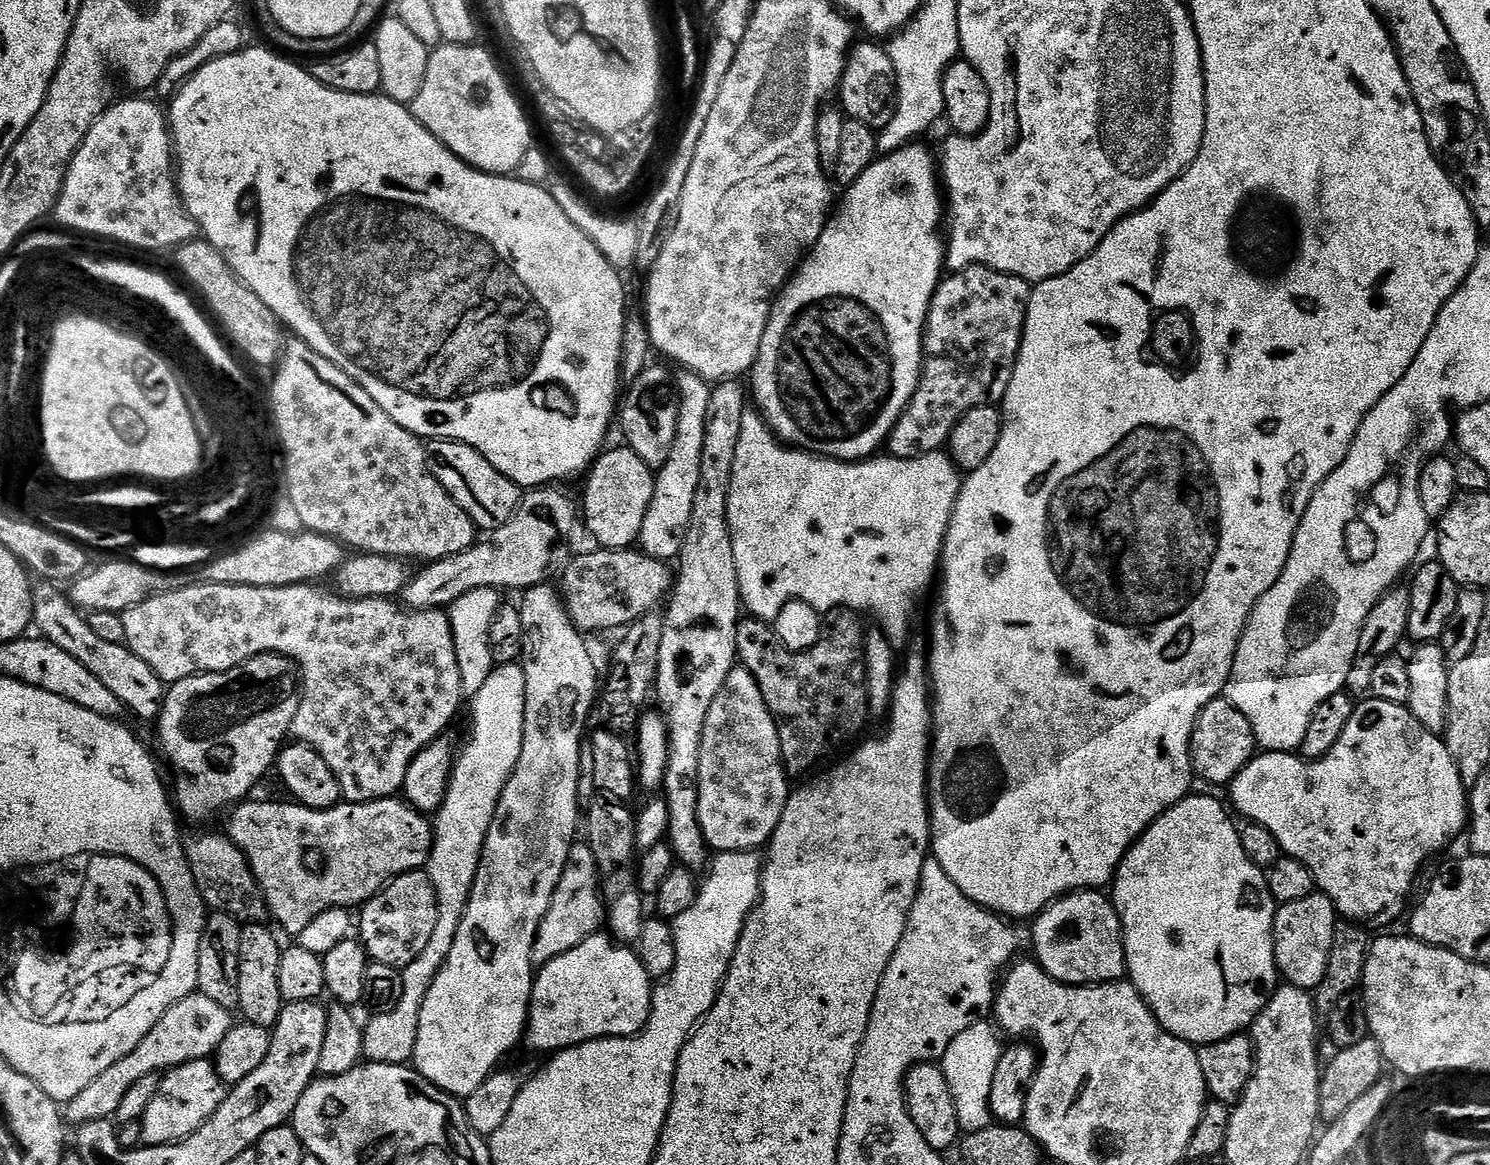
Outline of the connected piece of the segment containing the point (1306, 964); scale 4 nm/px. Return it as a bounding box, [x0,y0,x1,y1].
[1276,894,1338,990]

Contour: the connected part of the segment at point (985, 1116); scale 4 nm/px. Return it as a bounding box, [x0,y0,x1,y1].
[942,1022,1002,1133]

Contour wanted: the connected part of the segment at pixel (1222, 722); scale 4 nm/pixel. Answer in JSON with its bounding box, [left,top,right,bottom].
[1192,699,1257,785]

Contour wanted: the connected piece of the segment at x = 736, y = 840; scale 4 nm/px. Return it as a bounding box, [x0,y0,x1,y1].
[697,666,790,853]

